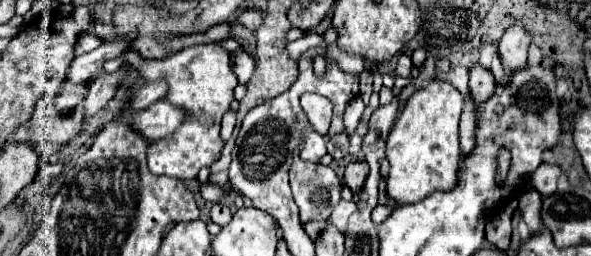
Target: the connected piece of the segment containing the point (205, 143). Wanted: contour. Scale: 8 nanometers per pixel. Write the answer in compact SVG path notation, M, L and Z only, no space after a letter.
M218 44L188 46L170 54L164 60L144 60L136 52L126 50L121 57L104 62L103 68L106 72L113 73L125 61L134 64L148 82L166 78L166 102L186 110L186 120L174 134L152 140L148 144L146 158L150 172L180 180L194 180L198 176L198 170L202 166L210 166L222 152L220 122L222 116L228 112L230 102L234 100L234 88L238 84L230 66L230 54Z

